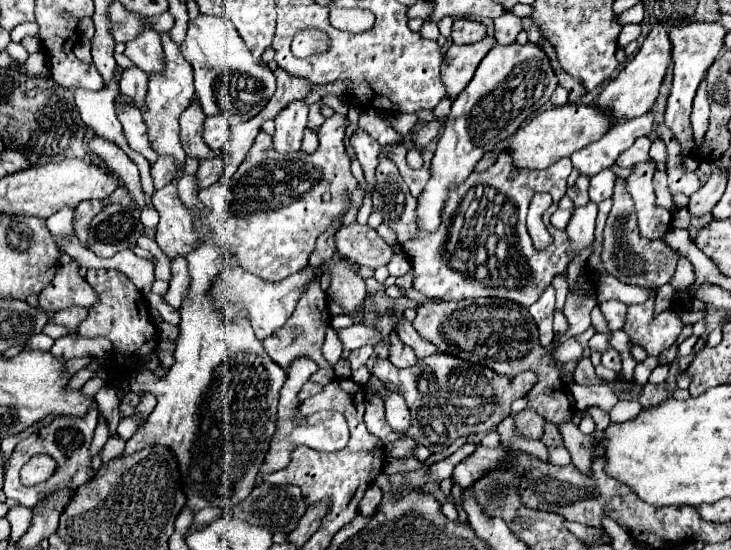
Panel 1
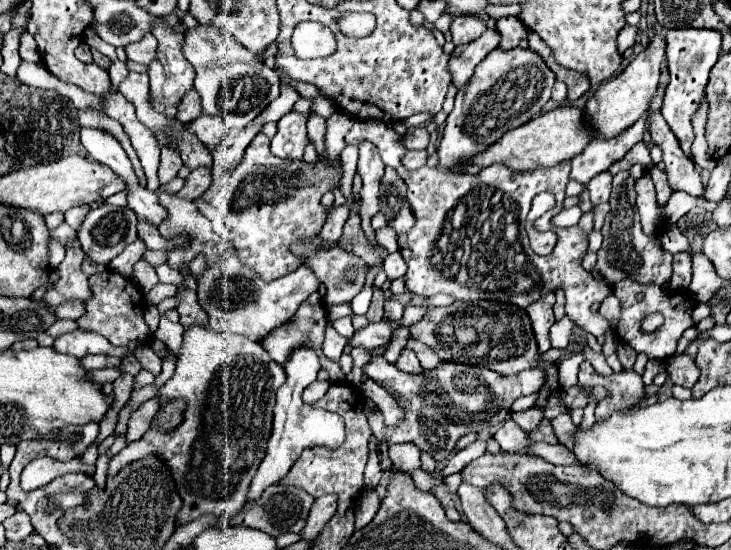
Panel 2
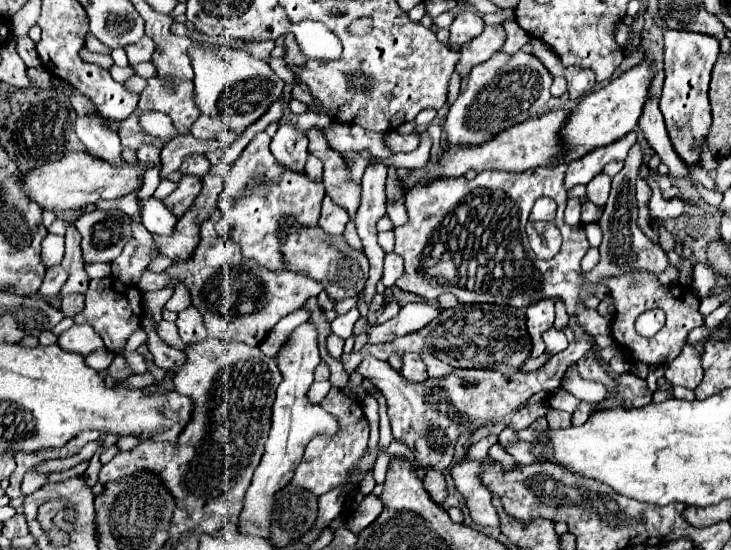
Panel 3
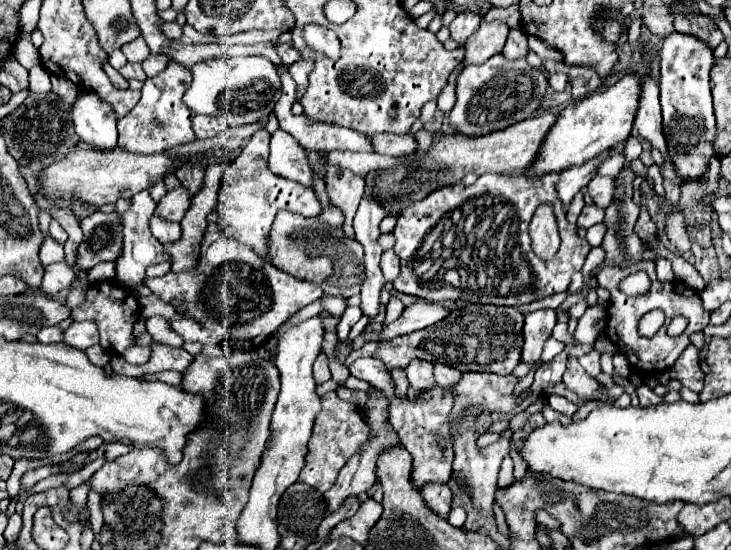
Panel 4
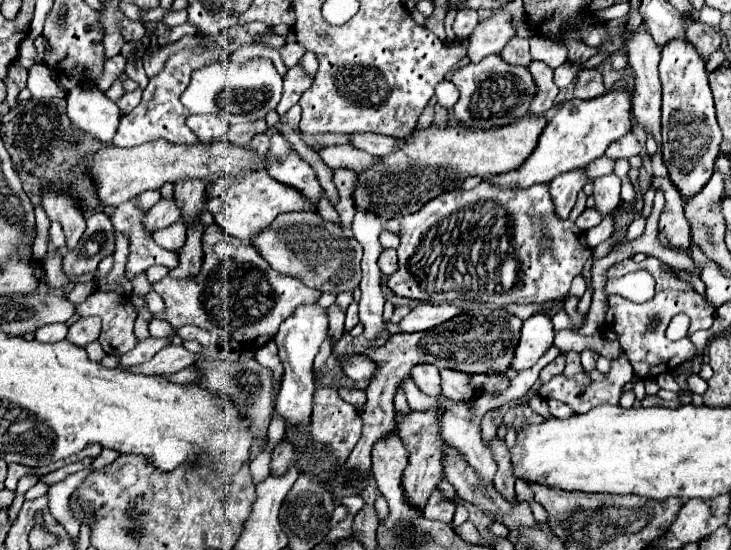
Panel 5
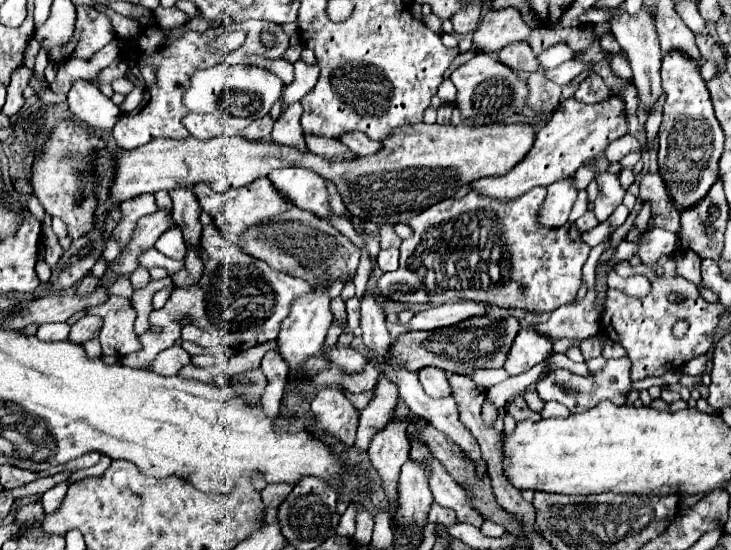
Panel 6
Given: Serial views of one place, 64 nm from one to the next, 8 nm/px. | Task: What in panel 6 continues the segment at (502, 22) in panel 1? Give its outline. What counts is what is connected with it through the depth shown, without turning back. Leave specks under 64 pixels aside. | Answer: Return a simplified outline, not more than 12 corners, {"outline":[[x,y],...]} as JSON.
{"outline":[[512,42],[498,54],[518,72],[534,72],[538,64],[526,42]]}

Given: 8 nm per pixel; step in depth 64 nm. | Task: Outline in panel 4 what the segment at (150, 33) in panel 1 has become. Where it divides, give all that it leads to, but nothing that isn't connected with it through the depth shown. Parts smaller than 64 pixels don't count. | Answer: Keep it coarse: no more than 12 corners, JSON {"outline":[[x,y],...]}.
{"outline":[[142,36],[122,46],[128,62],[144,62],[150,48]]}

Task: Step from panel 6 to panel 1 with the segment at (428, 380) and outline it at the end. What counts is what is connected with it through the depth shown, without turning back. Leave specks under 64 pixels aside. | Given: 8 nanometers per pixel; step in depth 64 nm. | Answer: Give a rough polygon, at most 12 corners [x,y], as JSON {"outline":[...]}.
{"outline":[[396,332],[388,334],[388,360],[398,368],[416,364],[416,354]]}

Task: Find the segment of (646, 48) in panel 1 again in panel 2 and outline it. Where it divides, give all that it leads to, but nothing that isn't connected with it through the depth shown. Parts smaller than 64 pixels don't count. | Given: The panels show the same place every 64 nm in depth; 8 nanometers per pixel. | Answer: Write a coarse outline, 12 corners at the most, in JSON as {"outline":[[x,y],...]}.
{"outline":[[656,34],[618,76],[594,92],[584,114],[600,138],[646,116],[666,40]]}

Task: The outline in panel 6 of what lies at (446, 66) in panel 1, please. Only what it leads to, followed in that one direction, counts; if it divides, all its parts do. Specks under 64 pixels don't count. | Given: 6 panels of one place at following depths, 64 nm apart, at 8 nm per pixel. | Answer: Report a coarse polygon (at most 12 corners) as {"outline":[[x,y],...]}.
{"outline":[[516,8],[488,10],[474,32],[478,54],[498,54],[530,32]]}

